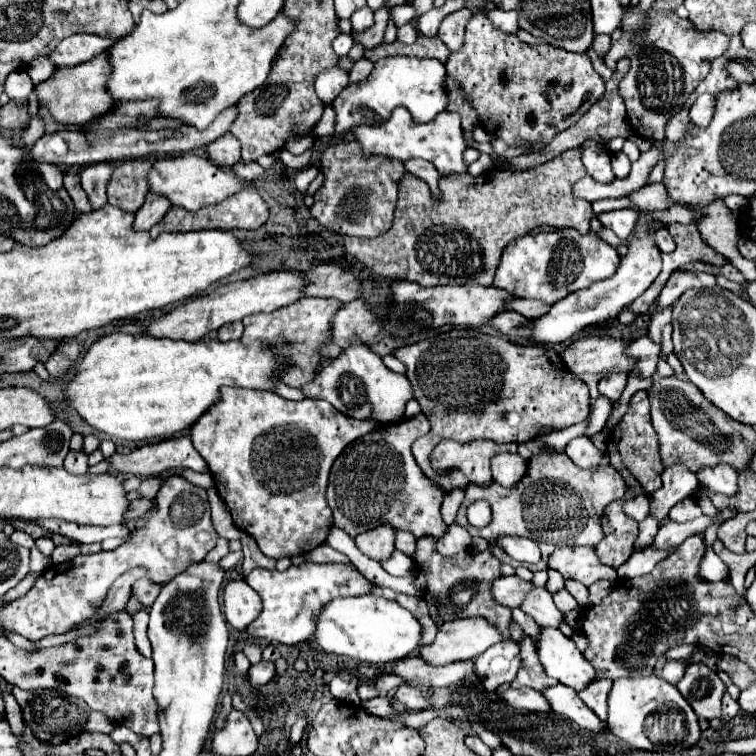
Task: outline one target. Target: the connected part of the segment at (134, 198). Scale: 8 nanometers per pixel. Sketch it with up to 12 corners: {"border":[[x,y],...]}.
{"border":[[130,159],[114,169],[108,203],[138,211],[156,159]]}

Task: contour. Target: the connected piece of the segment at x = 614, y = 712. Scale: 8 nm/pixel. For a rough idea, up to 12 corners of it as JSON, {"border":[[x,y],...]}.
{"border":[[654,675],[618,679],[608,729],[638,751],[690,749],[696,713]]}

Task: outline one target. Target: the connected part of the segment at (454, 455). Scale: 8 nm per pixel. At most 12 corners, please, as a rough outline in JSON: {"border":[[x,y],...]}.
{"border":[[446,439],[434,449],[440,473],[456,467],[478,485],[490,485],[490,457],[516,453],[516,443]]}

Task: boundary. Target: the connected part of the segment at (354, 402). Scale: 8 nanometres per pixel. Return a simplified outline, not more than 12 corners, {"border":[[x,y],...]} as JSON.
{"border":[[358,339],[302,387],[354,419],[394,423],[410,381]]}

